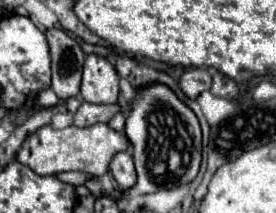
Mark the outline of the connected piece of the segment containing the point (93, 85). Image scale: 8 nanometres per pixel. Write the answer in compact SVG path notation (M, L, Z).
M89 54L83 66L81 96L91 104L115 104L119 98L119 74L113 64L101 56Z

